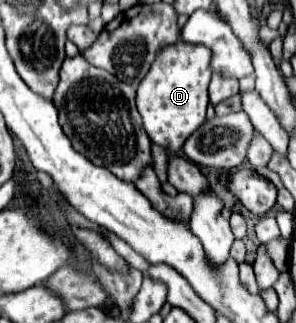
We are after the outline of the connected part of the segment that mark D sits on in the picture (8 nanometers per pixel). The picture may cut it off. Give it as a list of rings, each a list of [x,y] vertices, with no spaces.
[[[183,40],[173,46],[165,46],[165,50],[157,54],[157,62],[153,62],[149,74],[137,88],[137,108],[143,118],[143,128],[155,144],[179,152],[183,142],[205,122],[209,104],[207,86],[211,80],[209,58],[211,54],[207,46]]]

